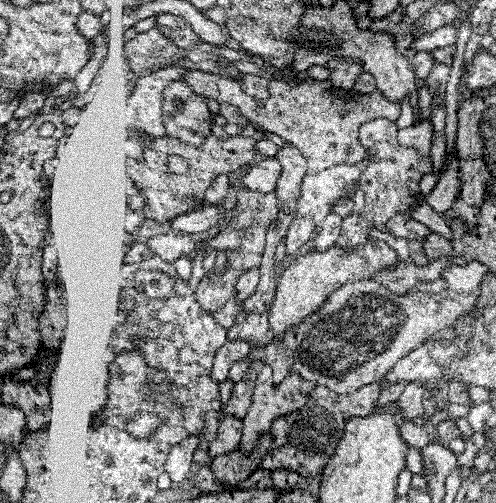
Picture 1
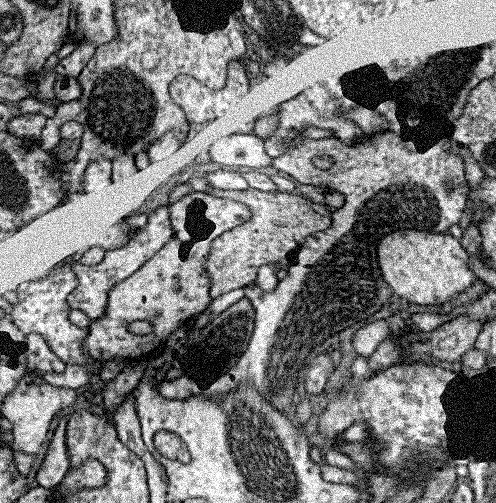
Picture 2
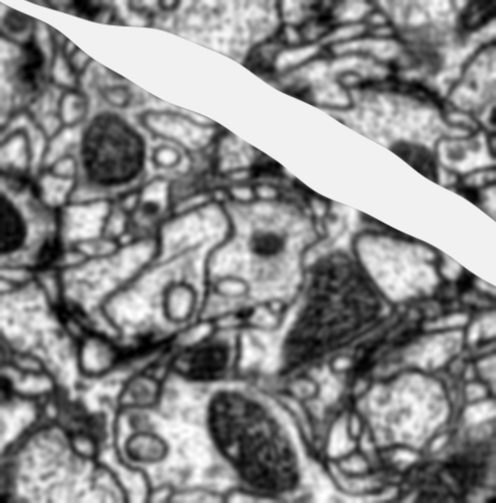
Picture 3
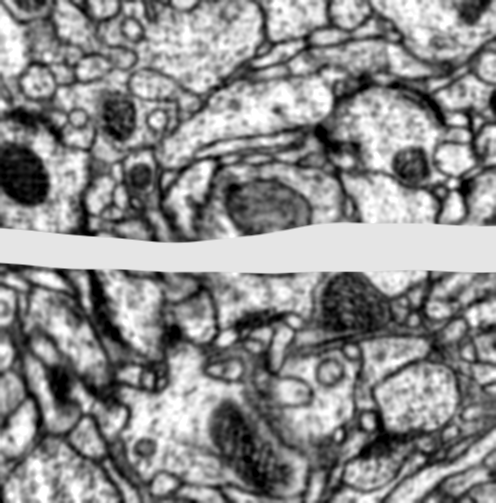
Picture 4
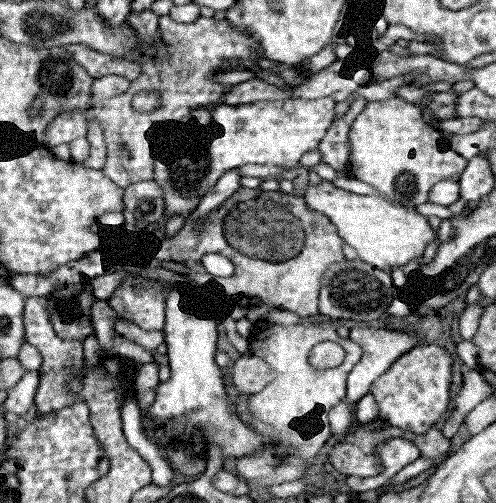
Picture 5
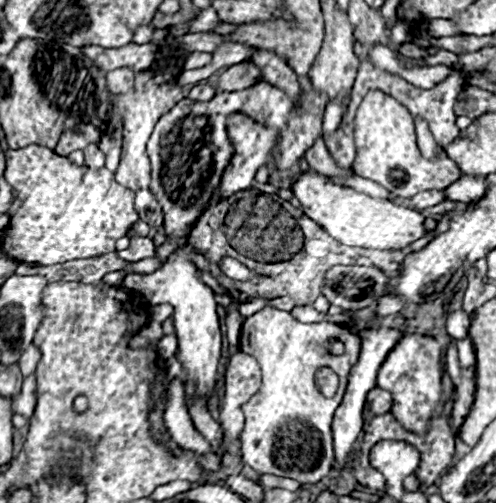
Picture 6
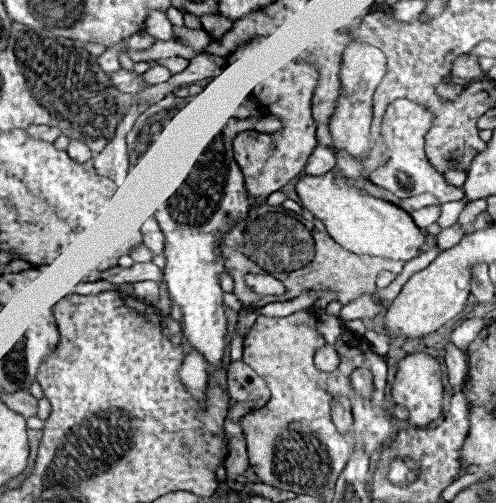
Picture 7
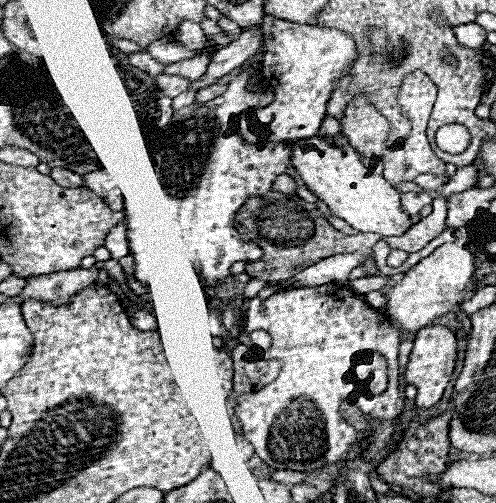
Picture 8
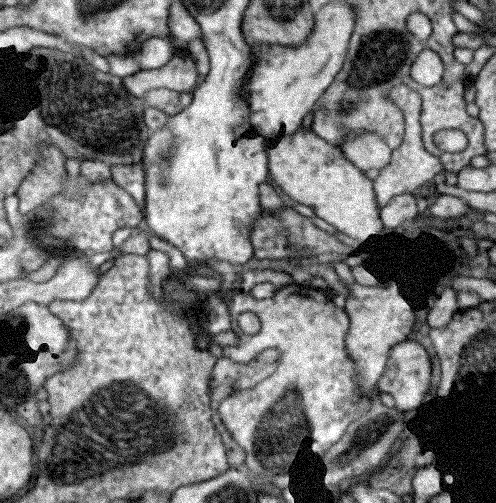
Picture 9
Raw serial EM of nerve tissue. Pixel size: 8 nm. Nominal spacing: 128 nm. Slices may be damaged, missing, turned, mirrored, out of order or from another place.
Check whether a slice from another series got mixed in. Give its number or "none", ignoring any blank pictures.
1

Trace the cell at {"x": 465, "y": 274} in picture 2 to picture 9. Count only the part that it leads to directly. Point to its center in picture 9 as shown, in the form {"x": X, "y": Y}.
{"x": 312, "y": 173}

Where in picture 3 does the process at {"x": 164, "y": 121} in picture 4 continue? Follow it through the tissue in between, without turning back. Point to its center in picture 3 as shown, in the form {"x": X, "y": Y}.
{"x": 167, "y": 157}

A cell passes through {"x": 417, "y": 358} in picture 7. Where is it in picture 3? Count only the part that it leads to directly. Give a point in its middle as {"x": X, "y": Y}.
{"x": 408, "y": 410}

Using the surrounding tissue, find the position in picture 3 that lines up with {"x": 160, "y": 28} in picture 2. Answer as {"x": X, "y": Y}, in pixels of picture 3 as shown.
{"x": 168, "y": 10}

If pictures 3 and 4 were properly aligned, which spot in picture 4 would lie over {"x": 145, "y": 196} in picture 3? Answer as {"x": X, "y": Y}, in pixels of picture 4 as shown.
{"x": 138, "y": 154}

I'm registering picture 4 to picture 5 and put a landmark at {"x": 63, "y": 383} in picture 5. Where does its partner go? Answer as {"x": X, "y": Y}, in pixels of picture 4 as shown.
{"x": 60, "y": 415}

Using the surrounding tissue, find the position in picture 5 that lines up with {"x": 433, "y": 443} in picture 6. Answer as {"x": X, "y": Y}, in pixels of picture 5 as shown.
{"x": 430, "y": 441}

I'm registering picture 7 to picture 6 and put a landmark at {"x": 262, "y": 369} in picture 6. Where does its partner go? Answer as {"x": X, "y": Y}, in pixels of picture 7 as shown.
{"x": 272, "y": 382}

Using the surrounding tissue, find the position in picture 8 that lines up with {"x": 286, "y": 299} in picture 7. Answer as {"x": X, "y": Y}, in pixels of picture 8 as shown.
{"x": 293, "y": 282}

